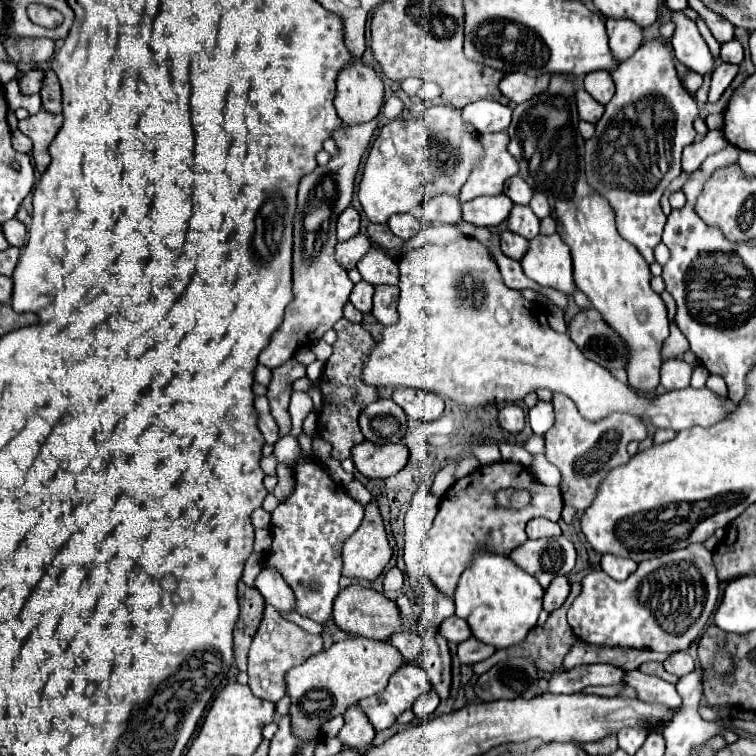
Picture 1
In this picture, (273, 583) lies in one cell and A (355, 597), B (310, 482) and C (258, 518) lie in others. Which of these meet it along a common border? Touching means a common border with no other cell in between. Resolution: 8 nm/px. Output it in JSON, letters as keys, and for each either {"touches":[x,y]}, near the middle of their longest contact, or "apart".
{"A":"apart","B":{"touches":[284,581]},"C":"apart"}

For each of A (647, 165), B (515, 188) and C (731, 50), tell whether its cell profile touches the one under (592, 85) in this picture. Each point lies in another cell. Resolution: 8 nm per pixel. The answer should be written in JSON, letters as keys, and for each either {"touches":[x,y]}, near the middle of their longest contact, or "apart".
{"A":{"touches":[614,87]},"B":"apart","C":"apart"}

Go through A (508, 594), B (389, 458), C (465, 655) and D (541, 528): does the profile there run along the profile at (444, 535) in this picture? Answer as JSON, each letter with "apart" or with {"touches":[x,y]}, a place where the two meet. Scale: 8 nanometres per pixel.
{"A":{"touches":[463,571]},"B":"apart","C":"apart","D":{"touches":[537,517]}}

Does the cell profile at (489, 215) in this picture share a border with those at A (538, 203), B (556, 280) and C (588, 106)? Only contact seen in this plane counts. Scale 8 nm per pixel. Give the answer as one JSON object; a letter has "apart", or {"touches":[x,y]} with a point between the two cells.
{"A":"apart","B":"apart","C":"apart"}

